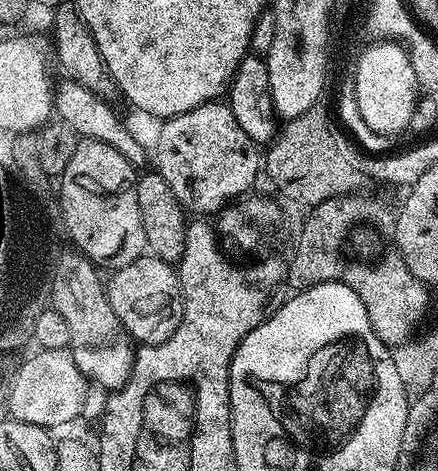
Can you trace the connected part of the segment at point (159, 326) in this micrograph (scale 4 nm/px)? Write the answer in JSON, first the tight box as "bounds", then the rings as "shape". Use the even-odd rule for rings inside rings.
{"bounds":[107,256,185,346],"shape":[[[142,256],[116,271],[112,277],[113,279],[108,279],[107,282],[109,303],[111,308],[115,308],[115,316],[119,316],[129,337],[133,339],[134,343],[142,346],[163,344],[163,340],[170,338],[175,332],[175,328],[179,328],[181,317],[185,314],[185,302],[181,299],[181,282],[177,278],[176,269],[170,263],[158,258]]]}

